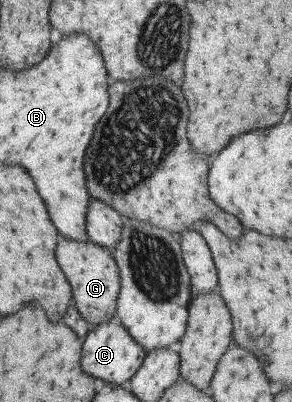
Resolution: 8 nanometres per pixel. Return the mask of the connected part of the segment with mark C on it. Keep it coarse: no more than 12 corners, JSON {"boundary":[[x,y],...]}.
{"boundary":[[98,323],[81,347],[81,369],[126,385],[144,356],[127,330]]}

